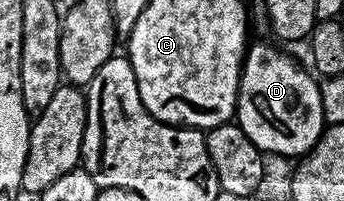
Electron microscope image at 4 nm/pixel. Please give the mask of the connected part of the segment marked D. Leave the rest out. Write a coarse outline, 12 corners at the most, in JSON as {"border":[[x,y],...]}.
{"border":[[248,45],[235,123],[261,153],[304,158],[327,127],[321,84]]}

